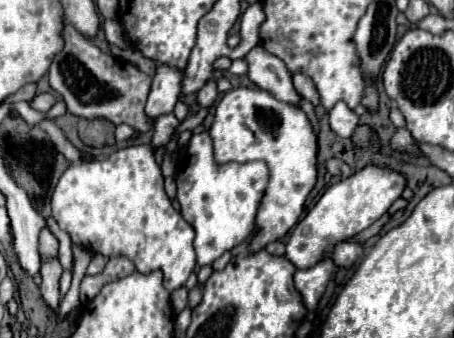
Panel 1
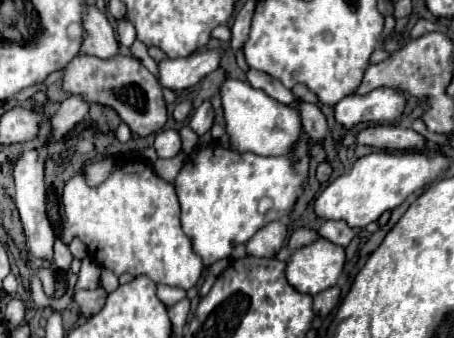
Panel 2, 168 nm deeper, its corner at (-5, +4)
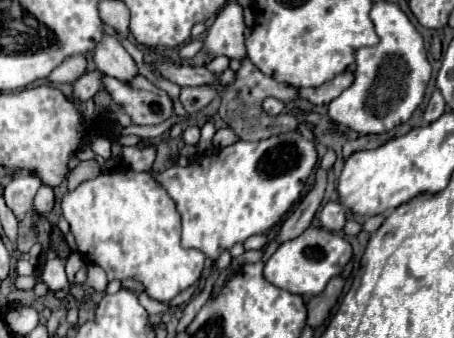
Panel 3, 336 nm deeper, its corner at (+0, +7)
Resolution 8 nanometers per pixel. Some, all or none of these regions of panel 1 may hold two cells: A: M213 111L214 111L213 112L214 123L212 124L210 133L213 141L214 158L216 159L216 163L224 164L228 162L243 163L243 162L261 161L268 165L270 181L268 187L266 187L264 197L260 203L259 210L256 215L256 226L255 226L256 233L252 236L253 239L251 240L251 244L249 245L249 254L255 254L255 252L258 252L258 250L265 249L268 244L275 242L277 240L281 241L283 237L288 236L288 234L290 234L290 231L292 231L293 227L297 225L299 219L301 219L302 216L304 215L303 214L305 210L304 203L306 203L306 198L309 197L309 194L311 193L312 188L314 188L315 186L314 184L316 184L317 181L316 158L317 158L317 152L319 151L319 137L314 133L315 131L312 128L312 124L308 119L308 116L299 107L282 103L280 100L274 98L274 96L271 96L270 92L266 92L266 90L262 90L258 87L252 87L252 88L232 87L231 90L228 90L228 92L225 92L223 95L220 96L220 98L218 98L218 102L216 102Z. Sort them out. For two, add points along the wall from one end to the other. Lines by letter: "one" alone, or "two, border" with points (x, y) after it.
A: one

